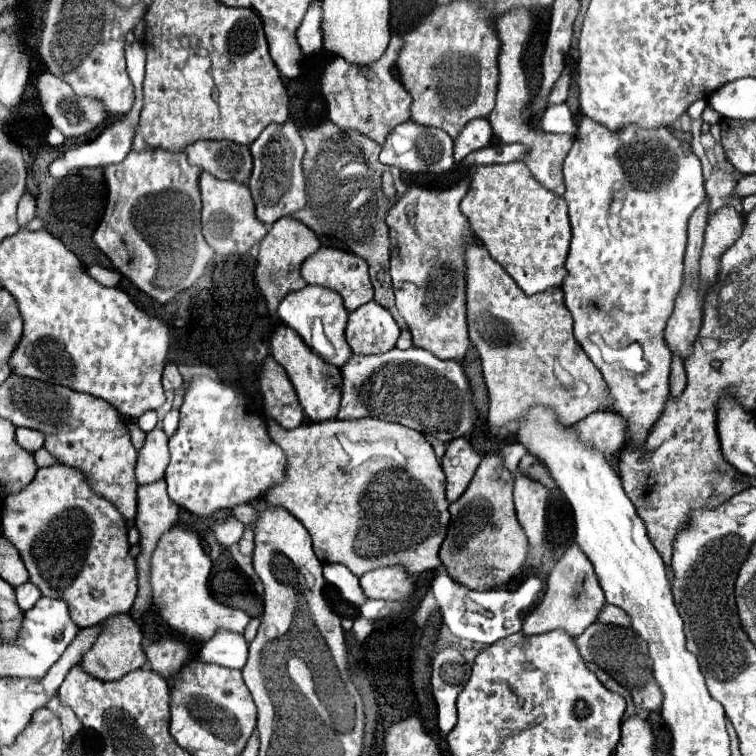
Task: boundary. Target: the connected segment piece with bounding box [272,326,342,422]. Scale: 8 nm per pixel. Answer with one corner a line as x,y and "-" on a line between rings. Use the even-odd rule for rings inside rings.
278,326
272,336
272,356
288,372
288,378
294,384
294,390
298,394
300,406
312,422
324,422
324,420
336,418
338,408
340,408
340,398
342,398
340,396
342,374
336,366
324,362
318,354
310,350
310,346
292,328
286,328
286,326

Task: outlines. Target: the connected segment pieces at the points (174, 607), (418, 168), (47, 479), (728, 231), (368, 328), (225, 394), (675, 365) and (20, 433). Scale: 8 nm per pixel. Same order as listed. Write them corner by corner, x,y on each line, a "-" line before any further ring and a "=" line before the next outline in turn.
182,526
172,528
166,532
154,554
152,554
152,568
150,568
150,584
152,584
152,604
156,612
162,616
166,624
182,634
186,640
200,640
206,642
218,628
226,628
232,632
244,632
250,616
244,610
228,608
218,604
206,588
206,576
210,576
212,562
202,550
198,536
=
410,120
410,122
396,126
390,132
390,136
386,138
386,144
380,152
380,162
388,164
388,166
396,166
396,168
410,172
410,174
420,174
420,172
446,174
456,164
454,156
452,156
452,148
454,148
454,142
450,140
450,136
444,130
426,128
426,126
420,126
=
64,464
38,468
34,480
16,496
10,496
2,514
4,536
18,548
28,572
30,582
36,584
46,598
66,600
74,624
88,628
104,622
118,612
130,612
136,598
136,564
128,554
126,520
122,514
104,498
96,496
80,470
=
730,206
718,208
708,216
708,226
704,232
704,246
700,258
700,278
704,280
704,294
712,288
718,278
718,256
742,234
744,214
=
368,302
350,312
346,340
354,354
382,354
396,348
400,328
392,314
378,302
=
196,376
188,382
184,404
180,406
180,426
170,438
168,446
170,464
164,474
168,496
176,506
198,518
210,518
218,510
230,510
242,504
250,504
256,498
264,498
270,488
286,480
286,456
278,444
270,440
264,412
236,388
212,380
210,376
=
674,356
670,370
670,396
682,396
682,388
686,388
686,370
682,368
682,360
=
16,428
16,442
26,448
28,452
36,452
38,448
42,448
44,444
44,436
38,430
30,430
30,428

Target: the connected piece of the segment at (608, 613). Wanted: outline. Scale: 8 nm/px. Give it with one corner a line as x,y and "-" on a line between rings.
606,604
598,616
598,622
604,624
618,624
618,626
630,626
630,616
626,616
622,612
622,608
614,608
610,604

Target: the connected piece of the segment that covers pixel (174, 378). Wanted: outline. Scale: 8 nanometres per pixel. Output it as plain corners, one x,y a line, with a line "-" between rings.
166,364
164,376
162,376
162,386
164,386
164,390
178,390
182,386
182,376
180,376
176,364

